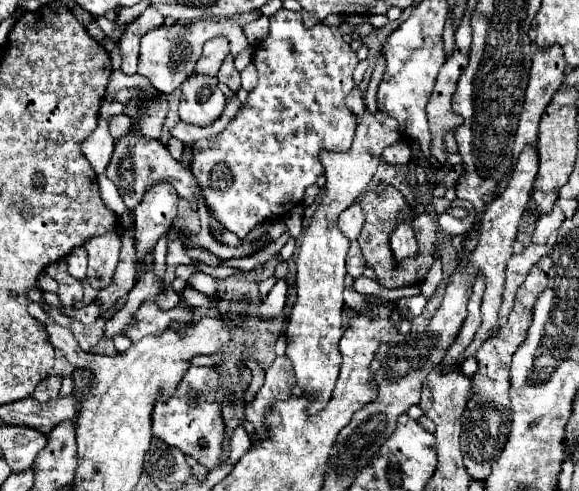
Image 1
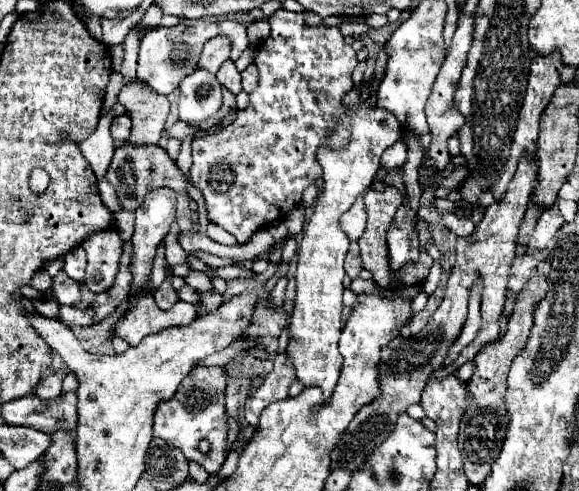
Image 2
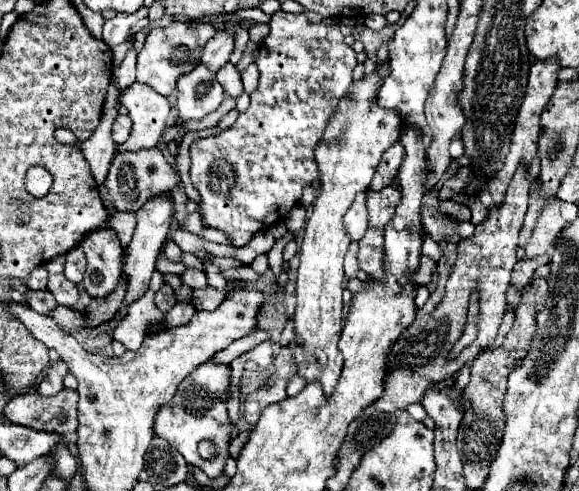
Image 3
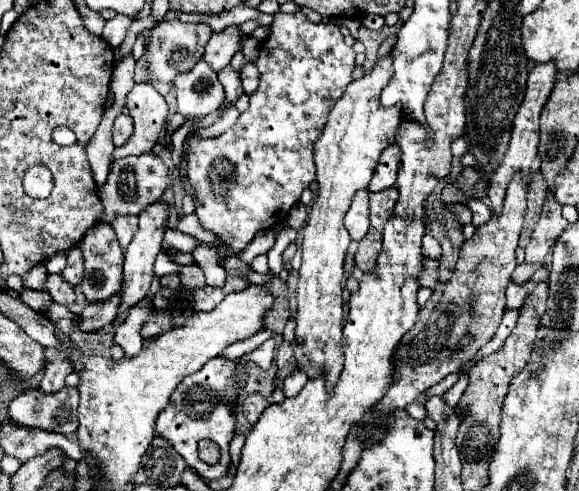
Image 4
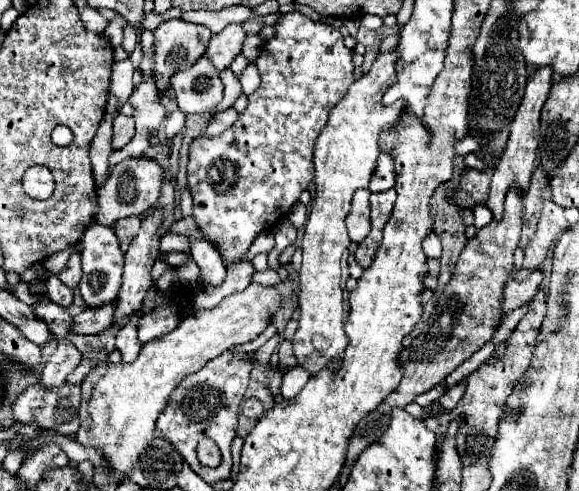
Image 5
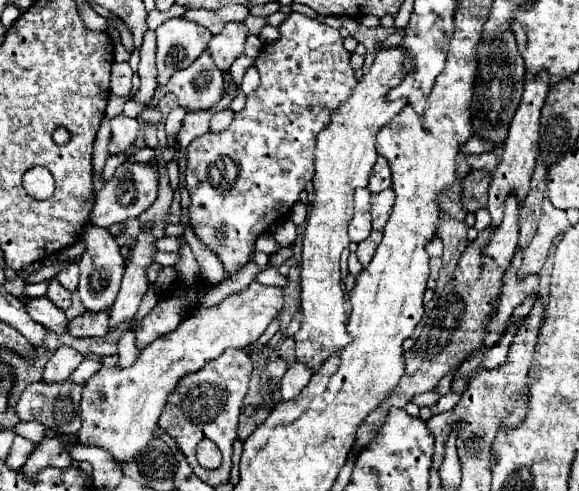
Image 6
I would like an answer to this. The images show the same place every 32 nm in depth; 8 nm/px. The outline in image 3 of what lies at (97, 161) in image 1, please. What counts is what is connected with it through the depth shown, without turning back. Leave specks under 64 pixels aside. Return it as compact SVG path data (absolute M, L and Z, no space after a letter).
M118 100L112 110L106 110L102 114L102 120L100 120L100 126L96 128L96 132L90 136L90 140L86 140L82 144L82 152L84 152L84 156L92 168L92 174L100 186L104 184L110 162L114 158L116 144L110 136L110 128L114 124L114 118L120 114L120 106L122 106L122 102Z

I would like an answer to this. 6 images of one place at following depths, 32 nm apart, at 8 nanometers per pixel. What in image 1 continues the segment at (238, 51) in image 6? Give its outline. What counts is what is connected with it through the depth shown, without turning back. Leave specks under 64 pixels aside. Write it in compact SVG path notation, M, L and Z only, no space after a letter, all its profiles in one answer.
M220 36L220 38L214 38L210 42L206 42L204 46L204 52L196 64L196 72L204 72L204 74L210 74L210 76L216 76L220 64L224 62L224 58L230 54L230 46L228 46L228 38Z

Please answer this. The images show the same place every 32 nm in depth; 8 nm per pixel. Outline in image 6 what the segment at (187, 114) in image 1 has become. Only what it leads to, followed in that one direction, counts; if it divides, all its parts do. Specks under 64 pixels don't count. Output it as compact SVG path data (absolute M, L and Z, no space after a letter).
M204 50L186 70L178 70L166 86L158 86L154 102L158 102L164 92L172 92L178 98L178 104L190 112L210 110L222 98L224 76L214 66L210 52Z

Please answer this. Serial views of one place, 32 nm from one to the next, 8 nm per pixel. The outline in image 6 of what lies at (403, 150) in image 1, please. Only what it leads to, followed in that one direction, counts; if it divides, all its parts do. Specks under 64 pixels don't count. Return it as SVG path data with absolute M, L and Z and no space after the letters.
M380 156L380 158L376 160L376 164L374 164L368 190L374 194L374 192L382 192L382 190L386 190L386 188L390 188L390 186L392 186L392 180L390 180L390 166L388 166L388 160Z

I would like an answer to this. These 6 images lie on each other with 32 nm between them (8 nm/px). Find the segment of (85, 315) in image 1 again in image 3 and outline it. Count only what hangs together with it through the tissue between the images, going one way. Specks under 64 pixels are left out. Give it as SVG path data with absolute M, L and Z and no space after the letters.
M56 306L56 310L52 312L52 318L54 322L58 322L58 326L62 326L62 330L68 330L68 332L74 332L76 328L86 324L86 316L68 306Z

